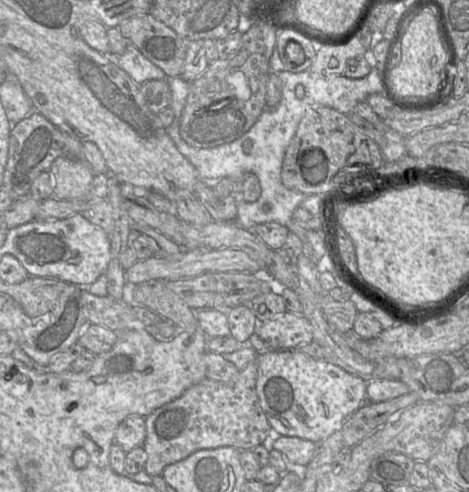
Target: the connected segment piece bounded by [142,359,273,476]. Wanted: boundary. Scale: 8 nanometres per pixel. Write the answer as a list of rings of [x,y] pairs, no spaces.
[[[255,359],[239,370],[230,382],[205,378],[145,417],[146,438],[142,447],[147,453],[147,460],[144,471],[150,476],[162,475],[166,466],[202,449],[231,446],[239,450],[252,450],[264,444],[270,451],[273,429],[256,392],[257,372]]]

